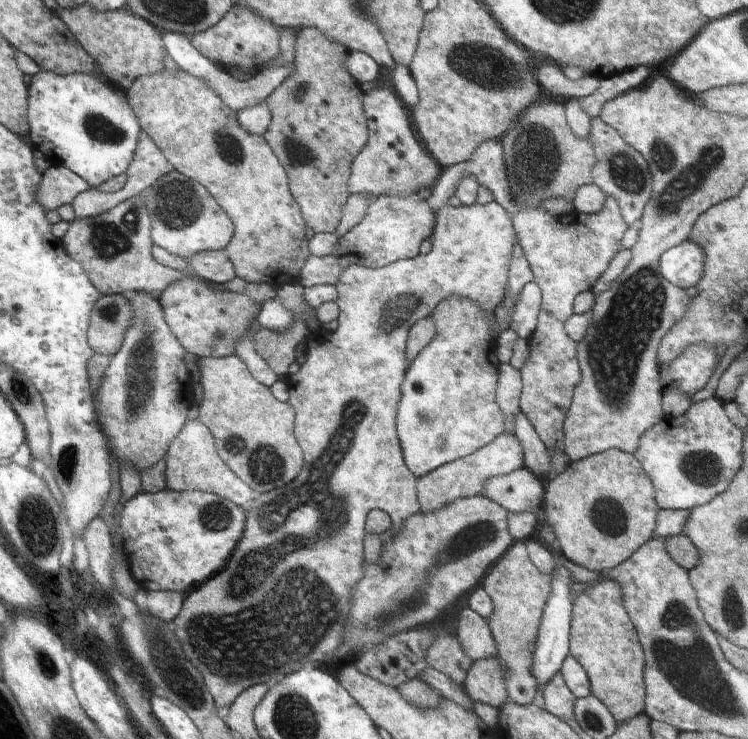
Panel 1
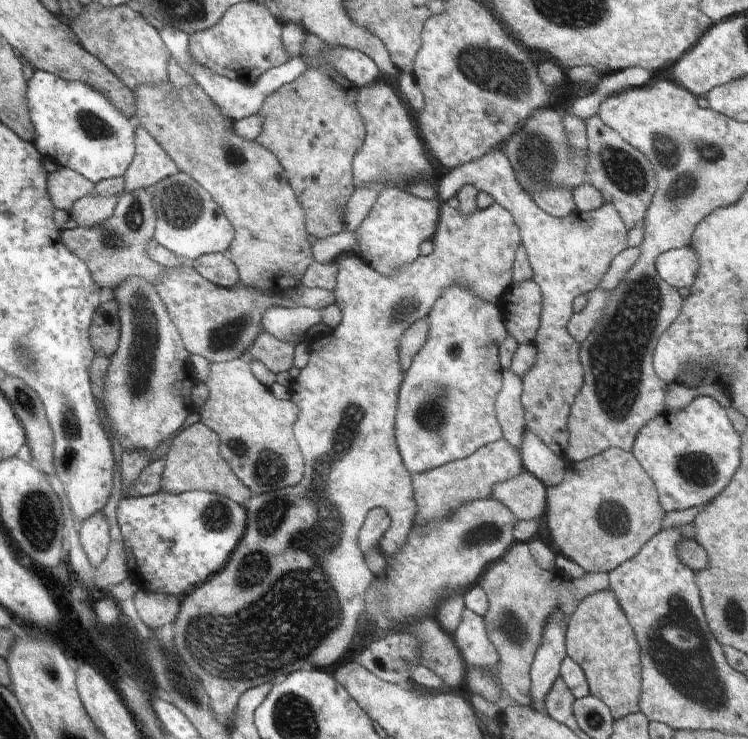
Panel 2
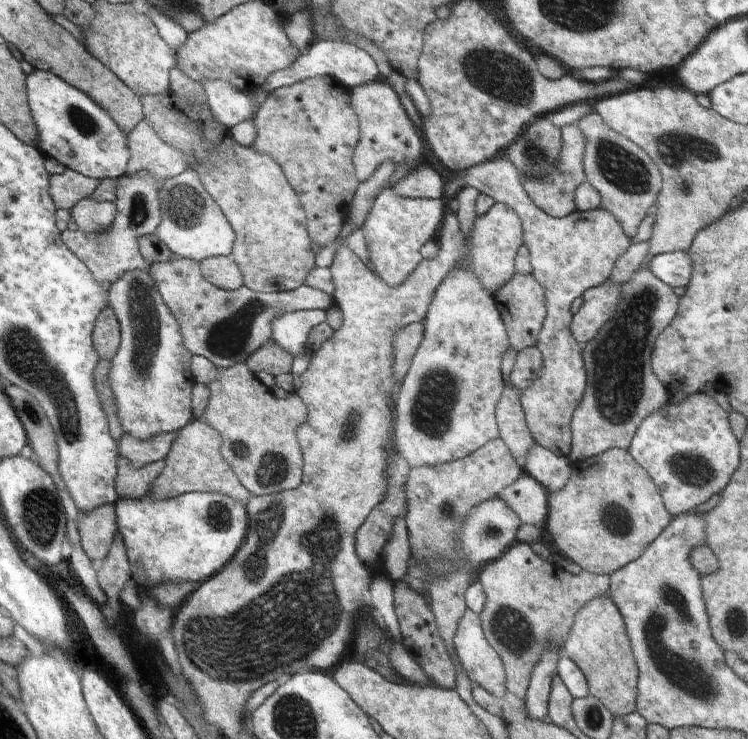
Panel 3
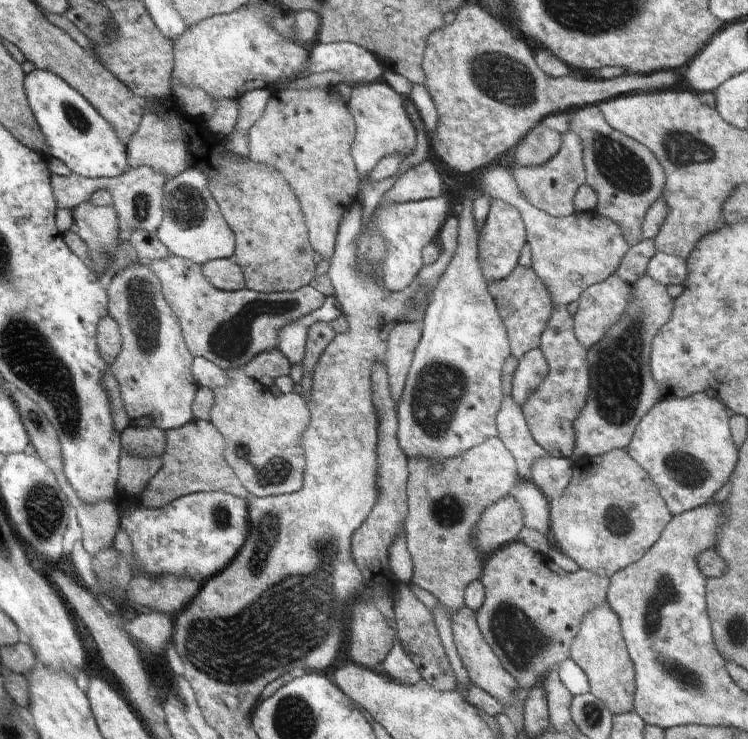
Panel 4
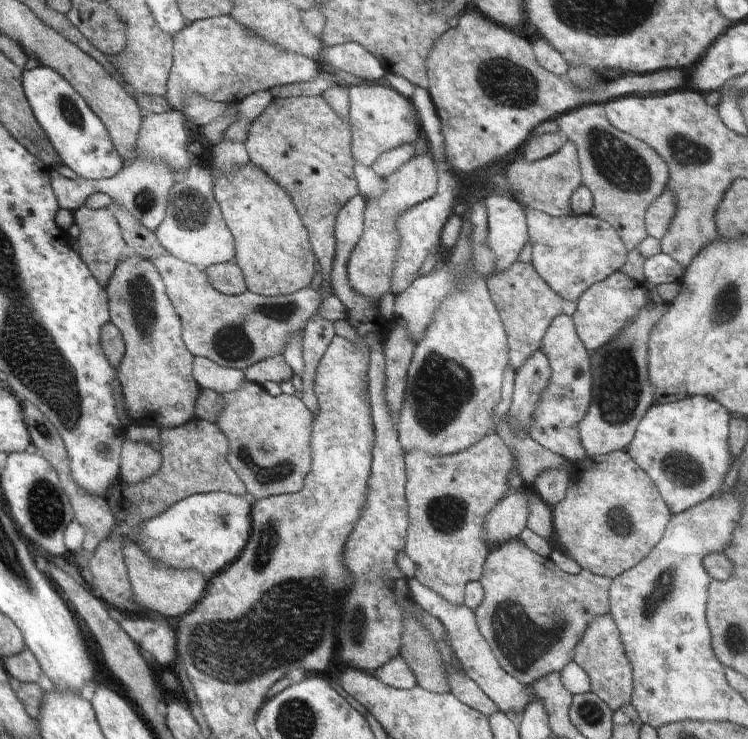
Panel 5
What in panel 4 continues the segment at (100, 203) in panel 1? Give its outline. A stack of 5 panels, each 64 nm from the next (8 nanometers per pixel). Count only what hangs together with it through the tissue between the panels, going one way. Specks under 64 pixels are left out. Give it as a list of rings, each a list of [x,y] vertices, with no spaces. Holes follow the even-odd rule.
[[[146,111],[141,118],[138,130],[127,144],[127,163],[129,168],[146,165],[164,173],[168,179],[182,174],[188,167],[193,166],[192,154],[183,139],[180,119],[174,115],[161,115]],[[90,202],[79,204],[71,211],[78,225],[77,235],[86,243],[88,256],[100,275],[117,245],[124,244],[119,241],[117,212],[112,206],[97,207]]]

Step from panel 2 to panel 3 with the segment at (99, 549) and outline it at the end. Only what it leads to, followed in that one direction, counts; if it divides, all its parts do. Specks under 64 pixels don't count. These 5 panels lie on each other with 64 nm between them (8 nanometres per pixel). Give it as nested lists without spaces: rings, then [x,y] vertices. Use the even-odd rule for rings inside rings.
[[[102,505],[88,512],[79,510],[76,524],[86,556],[91,561],[104,560],[118,530],[115,506]]]

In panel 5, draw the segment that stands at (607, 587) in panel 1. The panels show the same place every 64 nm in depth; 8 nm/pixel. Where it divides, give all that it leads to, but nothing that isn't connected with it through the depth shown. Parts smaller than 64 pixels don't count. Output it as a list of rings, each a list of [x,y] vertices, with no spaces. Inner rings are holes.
[[[610,614],[597,616],[585,630],[573,652],[573,661],[589,676],[590,688],[612,711],[631,702],[633,670],[624,650],[621,634]]]

